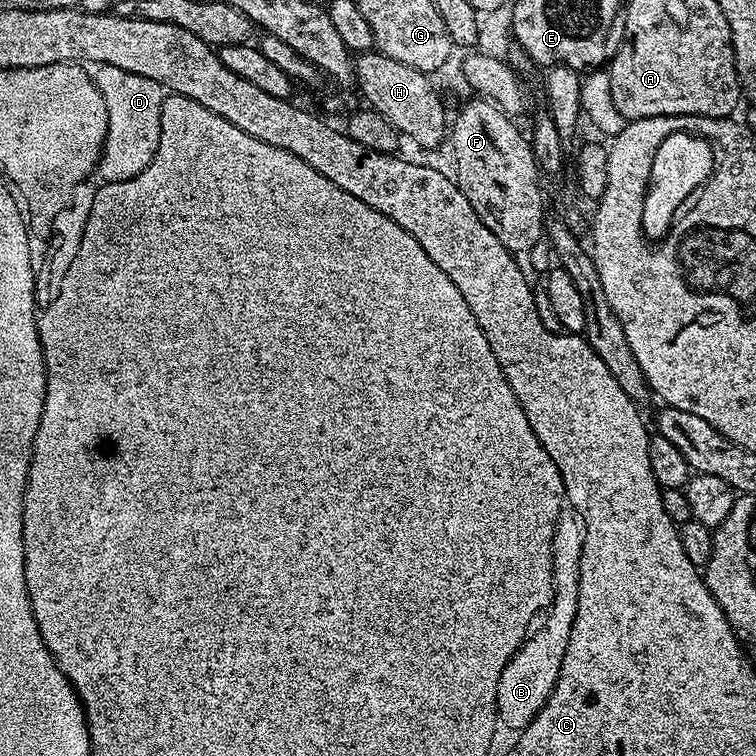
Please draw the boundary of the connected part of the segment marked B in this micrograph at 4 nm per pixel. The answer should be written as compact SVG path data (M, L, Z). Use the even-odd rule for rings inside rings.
M565 506L558 514L558 522L554 526L552 604L546 609L544 625L529 635L523 646L510 658L510 662L506 662L502 678L498 678L496 714L499 723L503 727L505 724L512 734L523 732L526 726L530 726L530 722L534 722L538 710L546 706L558 682L562 658L566 658L566 646L570 646L570 630L574 630L574 614L578 614L578 582L583 545L584 526L580 522L580 515L571 506Z

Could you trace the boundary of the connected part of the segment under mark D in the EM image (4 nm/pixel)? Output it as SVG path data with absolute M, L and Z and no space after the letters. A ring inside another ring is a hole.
M102 62L87 65L88 74L94 86L102 94L102 102L106 102L106 142L104 152L98 165L99 179L106 184L126 182L146 166L154 158L160 141L160 123L162 122L162 102L166 89L154 78L142 78L142 74L130 74L126 70L118 70L118 66L106 66Z

